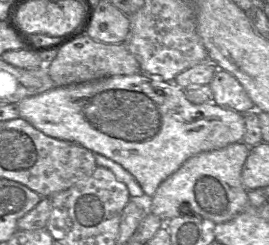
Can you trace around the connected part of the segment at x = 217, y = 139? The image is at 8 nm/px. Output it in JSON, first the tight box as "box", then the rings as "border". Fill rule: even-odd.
{"box":[18,72,245,197],"border":[[[142,72],[54,87],[44,93],[24,98],[18,103],[18,108],[20,118],[45,135],[77,143],[120,164],[135,177],[144,193],[150,197],[190,157],[242,142],[245,134],[243,114],[214,102],[194,104],[187,99],[186,90],[173,81],[164,81]]]}

